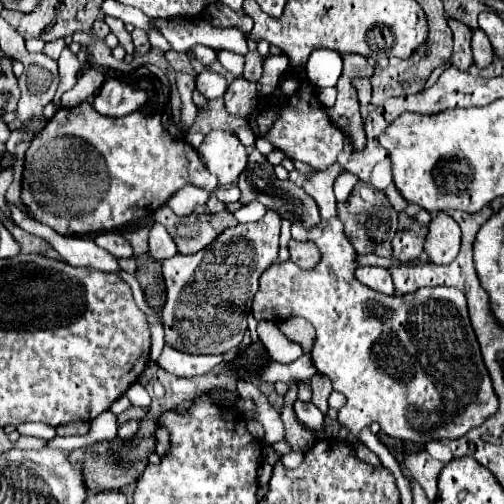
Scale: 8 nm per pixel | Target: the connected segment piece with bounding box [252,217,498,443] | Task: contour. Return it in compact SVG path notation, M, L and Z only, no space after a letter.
M338 217L330 219L330 229L316 241L320 253L322 253L322 259L320 263L316 265L316 269L312 271L302 271L298 265L294 265L292 261L284 263L284 265L272 265L268 267L262 277L260 277L260 285L258 285L258 291L252 299L252 313L258 321L284 321L288 319L290 315L300 315L304 319L308 319L314 329L316 329L316 341L314 341L314 349L312 349L312 361L318 369L318 373L326 375L332 385L334 385L334 391L340 391L346 395L346 405L338 411L338 421L340 425L344 425L354 437L358 437L358 433L368 427L370 423L380 423L382 431L390 437L396 437L396 439L402 439L402 441L416 441L416 443L428 443L432 439L436 441L448 441L448 439L458 439L462 437L464 433L468 433L472 427L478 427L482 425L488 415L496 413L498 409L498 401L496 401L496 395L494 395L494 389L492 389L492 381L490 381L490 375L484 367L484 361L482 361L482 355L480 355L480 347L478 347L478 341L474 337L474 331L472 331L472 325L470 325L470 319L468 319L468 309L466 309L466 297L460 289L454 289L454 287L424 287L424 289L418 289L416 293L408 293L404 297L388 297L384 293L378 293L378 291L372 291L368 287L364 287L362 283L356 281L354 277L354 269L356 269L356 251L352 249L352 245L348 243L348 239L344 237L344 227L342 227L342 221Z

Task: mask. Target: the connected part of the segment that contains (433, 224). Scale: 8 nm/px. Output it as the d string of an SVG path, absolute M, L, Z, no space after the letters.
M440 211L428 223L428 235L424 243L424 251L434 263L450 263L456 259L460 251L460 227L458 223L444 211Z

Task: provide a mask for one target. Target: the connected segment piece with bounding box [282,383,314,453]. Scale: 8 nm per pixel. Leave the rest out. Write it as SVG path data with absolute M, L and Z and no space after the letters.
M290 383L290 391L288 395L284 397L286 401L286 407L284 407L284 427L286 427L286 435L284 435L284 441L288 441L292 445L294 451L308 451L314 443L314 435L308 433L296 419L294 411L292 411L292 403L296 401L296 383Z

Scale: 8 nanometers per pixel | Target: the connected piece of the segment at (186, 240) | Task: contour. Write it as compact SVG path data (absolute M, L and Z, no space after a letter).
M162 205L154 213L154 219L168 229L182 255L198 253L200 249L208 247L222 231L238 225L236 217L230 211L190 213L186 217L178 217L168 205Z

